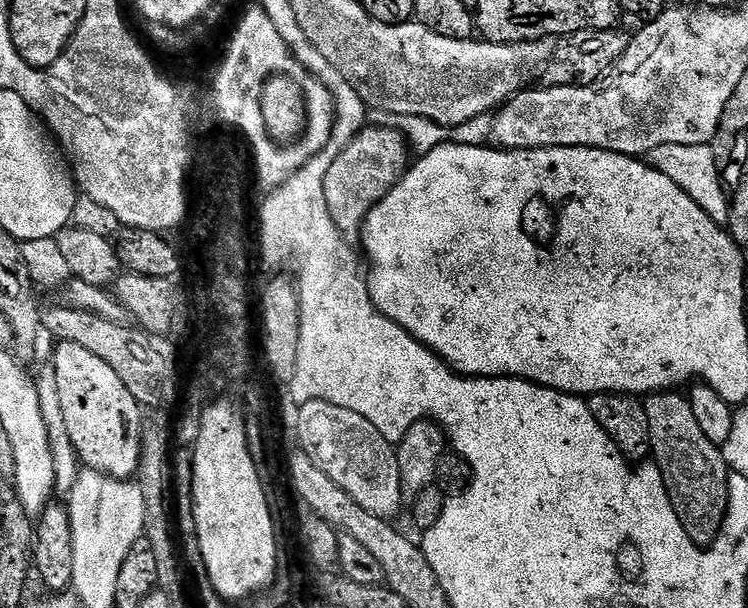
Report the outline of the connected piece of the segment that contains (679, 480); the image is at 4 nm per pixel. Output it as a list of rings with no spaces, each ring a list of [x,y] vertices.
[[[674,390],[652,393],[643,401],[650,427],[651,457],[666,482],[670,502],[686,534],[701,546],[713,544],[724,525],[728,509],[730,469],[723,449],[711,442],[695,421],[687,397]]]

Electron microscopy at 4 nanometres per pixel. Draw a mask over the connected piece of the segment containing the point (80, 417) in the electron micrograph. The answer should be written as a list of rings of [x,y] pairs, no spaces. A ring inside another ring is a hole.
[[[61,340],[55,345],[56,353],[50,360],[50,366],[56,371],[58,378],[58,398],[62,401],[62,415],[66,418],[66,431],[70,434],[70,442],[74,442],[74,450],[85,469],[104,472],[118,480],[128,480],[137,475],[140,464],[142,431],[140,432],[141,405],[122,386],[122,378],[114,374],[111,366],[106,366],[102,358],[90,354],[82,346],[74,346],[74,342]]]

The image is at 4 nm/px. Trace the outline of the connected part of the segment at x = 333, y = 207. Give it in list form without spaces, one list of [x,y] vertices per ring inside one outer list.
[[[365,126],[346,146],[346,150],[331,157],[324,171],[326,206],[338,230],[345,234],[359,233],[368,211],[404,177],[409,167],[410,147],[403,133],[394,128]]]

